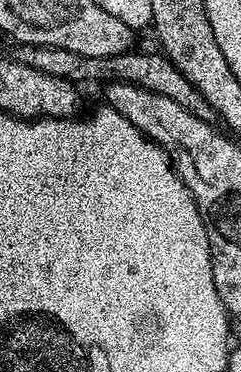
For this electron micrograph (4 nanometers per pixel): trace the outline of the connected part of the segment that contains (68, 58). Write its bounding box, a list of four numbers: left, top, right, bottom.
[17,46,215,122]

